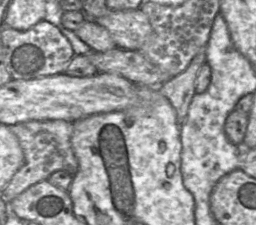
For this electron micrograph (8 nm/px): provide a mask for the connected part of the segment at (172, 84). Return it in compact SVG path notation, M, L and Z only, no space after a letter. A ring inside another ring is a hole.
M205 49L199 52L189 66L176 77L168 80L159 87L176 112L178 124L186 119L191 100L195 93L196 78L201 66L205 63Z

